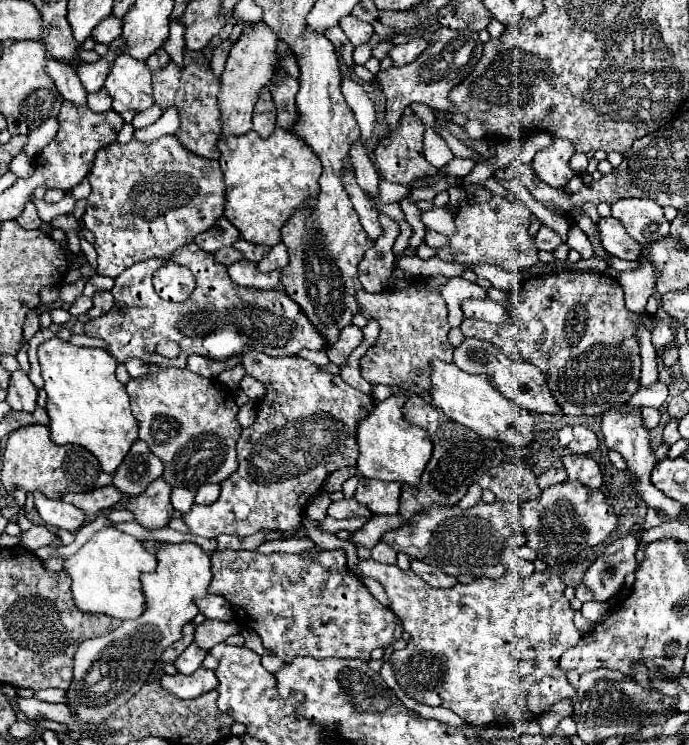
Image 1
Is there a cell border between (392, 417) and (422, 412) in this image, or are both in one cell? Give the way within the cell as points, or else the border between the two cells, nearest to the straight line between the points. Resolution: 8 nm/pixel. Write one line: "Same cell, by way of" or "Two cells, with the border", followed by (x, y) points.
Two cells, with the border (426, 467), (432, 456), (432, 440), (425, 429), (412, 425), (405, 418), (403, 408), (409, 401), (408, 395)

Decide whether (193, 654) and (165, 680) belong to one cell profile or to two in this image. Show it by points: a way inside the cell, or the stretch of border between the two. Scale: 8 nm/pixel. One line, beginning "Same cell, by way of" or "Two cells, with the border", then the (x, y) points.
Two cells, with the border (177, 672), (182, 673), (182, 675), (191, 675), (192, 673), (194, 673), (194, 671), (196, 671), (196, 669), (199, 669), (203, 666)

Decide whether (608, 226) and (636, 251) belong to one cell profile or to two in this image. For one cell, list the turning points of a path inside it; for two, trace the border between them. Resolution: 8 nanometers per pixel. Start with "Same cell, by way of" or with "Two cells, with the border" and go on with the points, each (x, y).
Same cell, by way of (622, 238)

